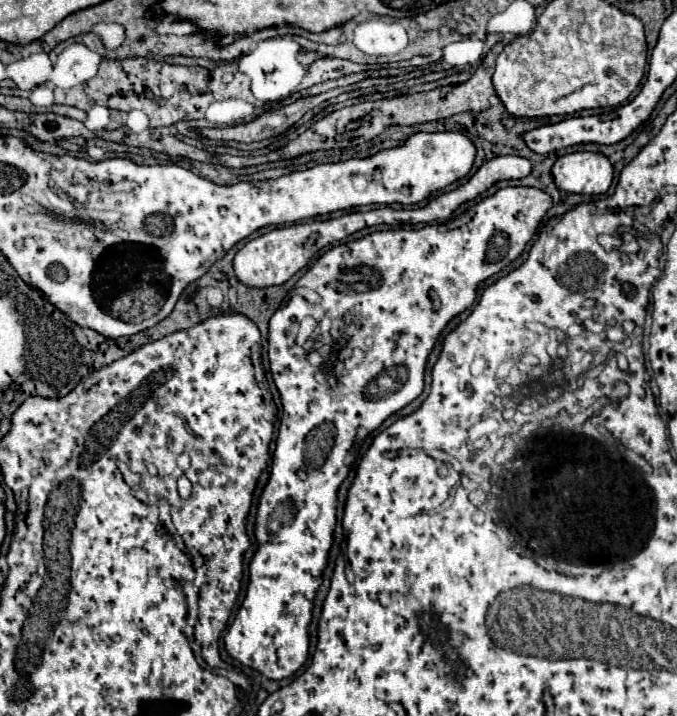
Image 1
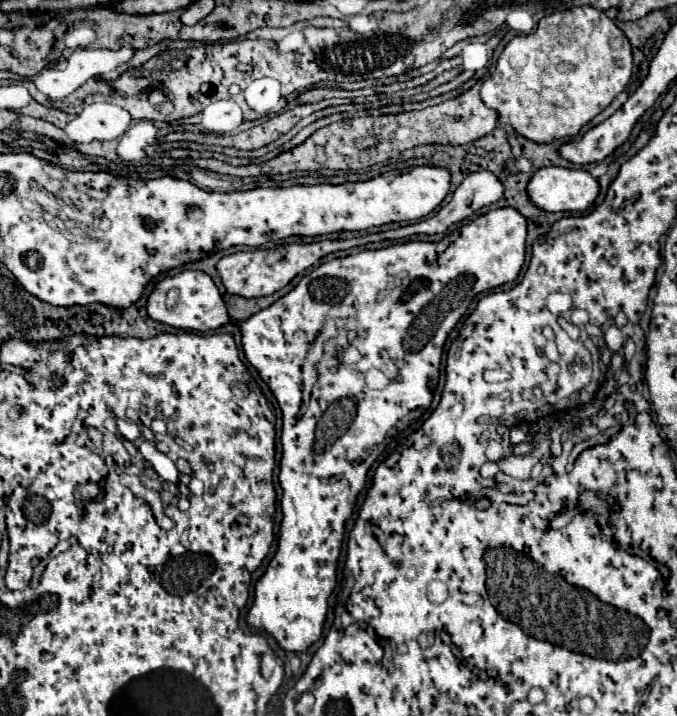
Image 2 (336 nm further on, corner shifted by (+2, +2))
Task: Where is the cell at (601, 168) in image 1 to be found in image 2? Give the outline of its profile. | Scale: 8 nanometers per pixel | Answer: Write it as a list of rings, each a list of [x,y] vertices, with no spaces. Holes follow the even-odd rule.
[[[543,167],[527,185],[531,201],[547,211],[585,211],[599,195],[597,179],[585,169]]]

